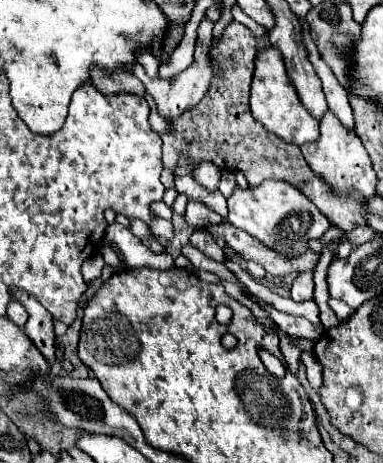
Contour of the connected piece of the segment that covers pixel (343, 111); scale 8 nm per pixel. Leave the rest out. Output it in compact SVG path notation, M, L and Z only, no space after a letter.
M304 20L304 46L308 50L308 58L310 58L316 74L318 74L318 78L322 80L322 88L324 88L330 112L342 122L342 126L346 126L346 130L354 130L354 110L350 106L348 92L334 78L330 66L326 62L322 62L322 56L318 54L318 48L312 42L312 36L310 36L310 30L306 26L306 20Z

